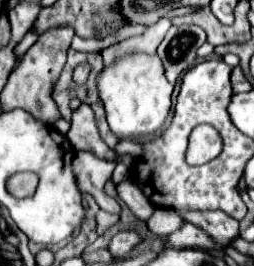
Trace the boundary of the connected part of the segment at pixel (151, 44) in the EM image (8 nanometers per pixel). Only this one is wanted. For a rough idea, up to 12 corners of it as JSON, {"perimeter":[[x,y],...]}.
{"perimeter":[[163,17],[143,35],[125,39],[103,51],[105,65],[117,55],[155,55],[161,39],[171,27]]}

